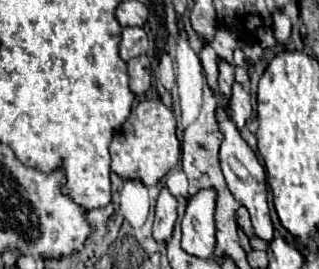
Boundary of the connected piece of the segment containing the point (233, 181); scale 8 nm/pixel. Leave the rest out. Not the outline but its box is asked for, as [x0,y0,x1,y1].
[217,59,273,241]

